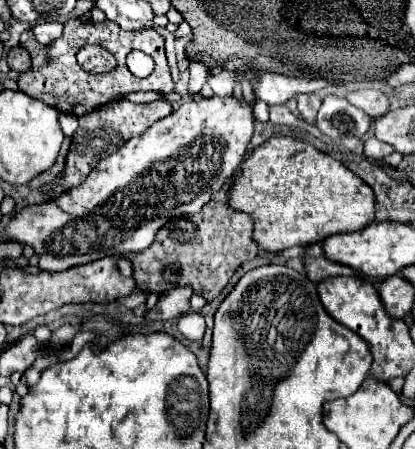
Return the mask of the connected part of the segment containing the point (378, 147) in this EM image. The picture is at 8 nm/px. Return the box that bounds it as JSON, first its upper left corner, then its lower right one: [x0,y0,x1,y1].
[364,137,394,161]

